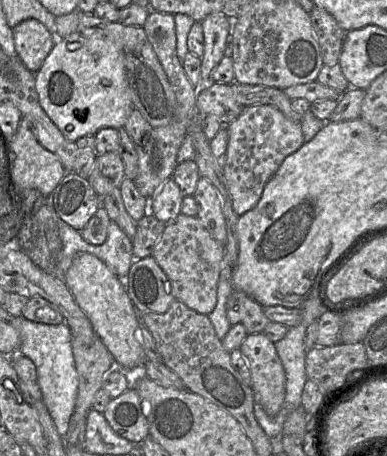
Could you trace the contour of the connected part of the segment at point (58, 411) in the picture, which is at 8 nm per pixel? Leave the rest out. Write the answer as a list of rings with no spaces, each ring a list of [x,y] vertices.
[[[20,317],[19,334],[21,344],[18,350],[33,361],[37,370],[37,383],[42,391],[42,401],[45,403],[50,413],[58,433],[64,437],[69,429],[71,416],[75,409],[78,395],[78,374],[75,367],[75,360],[72,351],[72,333],[68,325],[64,322],[59,325],[49,325],[37,323]]]

